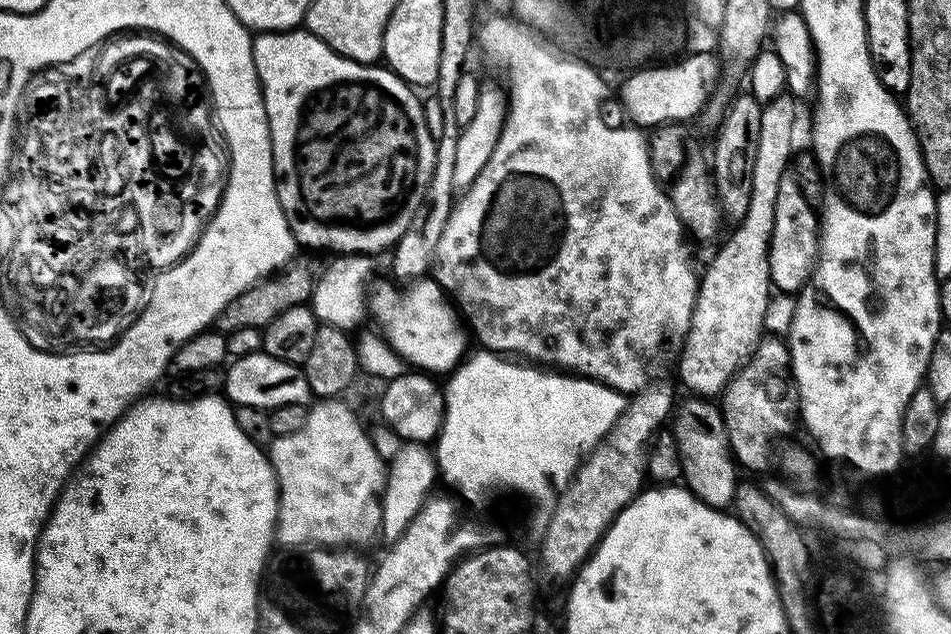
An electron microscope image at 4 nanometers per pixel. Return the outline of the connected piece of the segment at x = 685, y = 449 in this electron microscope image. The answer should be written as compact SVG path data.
M692 398L688 404L688 421L680 428L680 452L686 471L686 480L694 495L708 504L724 510L736 496L736 472L738 465L732 454L728 437L728 422L723 411L720 412L708 398Z

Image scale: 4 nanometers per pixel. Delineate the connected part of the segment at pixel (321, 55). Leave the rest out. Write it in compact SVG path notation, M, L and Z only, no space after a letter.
M287 30L285 32L261 32L252 41L252 57L254 58L254 66L256 67L256 77L260 80L260 92L264 95L264 109L266 110L266 118L268 119L268 136L272 139L272 170L276 173L276 193L280 199L280 205L289 217L296 218L301 216L302 219L308 220L311 216L317 216L320 220L332 220L328 222L368 222L373 216L374 219L380 220L384 216L384 212L380 208L392 208L404 195L408 192L408 187L416 180L416 155L420 152L420 132L425 131L424 126L424 106L421 97L416 97L415 91L410 90L409 85L405 84L391 68L387 66L377 66L376 64L359 64L357 60L351 60L345 56L339 56L333 48L326 46L326 42L318 39L313 32L307 30Z

